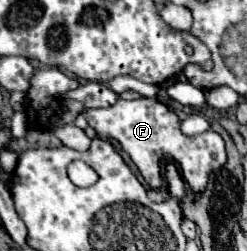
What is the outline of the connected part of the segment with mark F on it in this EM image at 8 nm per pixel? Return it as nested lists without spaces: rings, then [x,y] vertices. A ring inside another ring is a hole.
[[[118,98],[118,102],[110,108],[86,110],[86,120],[96,130],[98,136],[116,140],[118,146],[130,154],[132,162],[138,166],[144,180],[152,188],[164,186],[160,162],[166,162],[166,160],[172,160],[180,166],[186,184],[194,192],[202,192],[206,186],[208,174],[212,170],[220,168],[222,164],[226,164],[224,140],[216,132],[208,130],[208,132],[204,132],[200,136],[192,136],[192,138],[184,136],[180,132],[178,116],[172,110],[168,110],[164,104],[160,104],[158,100],[150,100],[150,98],[122,100],[122,98]]]

